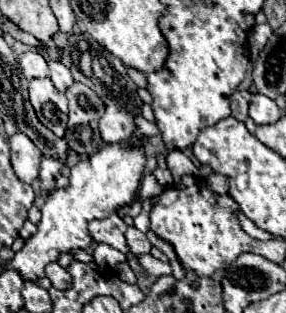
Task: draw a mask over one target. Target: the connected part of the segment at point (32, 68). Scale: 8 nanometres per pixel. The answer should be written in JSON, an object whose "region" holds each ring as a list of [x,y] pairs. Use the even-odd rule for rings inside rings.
{"region":[[[29,51],[29,53],[23,53],[19,57],[19,65],[23,69],[23,75],[27,79],[35,79],[35,77],[49,77],[49,67],[47,67],[47,61],[35,53],[35,51]]]}

